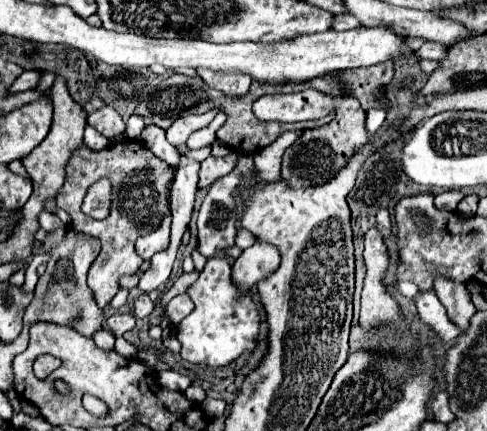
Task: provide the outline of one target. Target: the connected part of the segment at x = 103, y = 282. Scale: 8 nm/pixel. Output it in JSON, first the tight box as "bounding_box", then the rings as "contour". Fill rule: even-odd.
{"bounding_box":[58,140,174,306],"contour":[[[124,140],[106,146],[104,150],[90,150],[88,146],[76,148],[66,164],[66,180],[58,192],[58,208],[66,210],[72,216],[72,228],[76,232],[94,236],[102,242],[102,252],[92,262],[88,270],[88,286],[92,290],[94,300],[98,306],[110,304],[110,300],[118,292],[118,278],[124,274],[134,274],[142,258],[134,252],[134,242],[138,236],[148,234],[154,230],[166,212],[170,212],[170,198],[168,198],[168,182],[172,180],[174,170],[160,158],[156,158],[142,142],[138,140]],[[100,178],[112,180],[114,198],[112,198],[112,212],[104,220],[92,220],[90,216],[82,214],[80,206],[86,196],[86,190],[98,182]]]}

